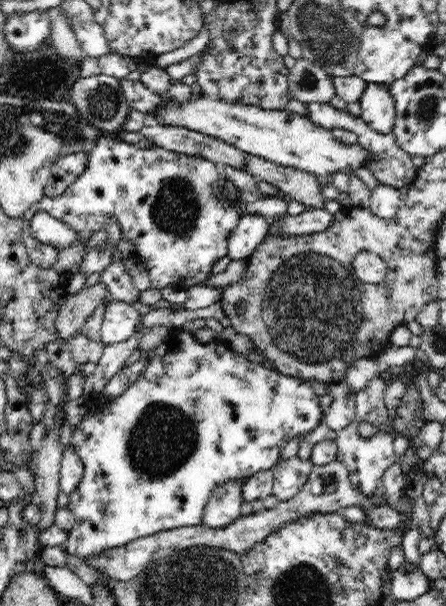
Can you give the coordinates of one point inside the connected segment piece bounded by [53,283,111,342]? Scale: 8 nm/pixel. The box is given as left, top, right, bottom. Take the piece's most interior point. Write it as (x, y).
(72, 315)

